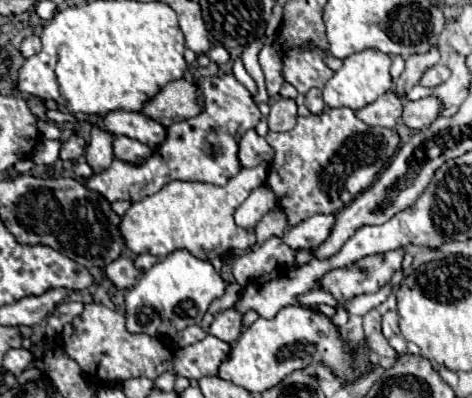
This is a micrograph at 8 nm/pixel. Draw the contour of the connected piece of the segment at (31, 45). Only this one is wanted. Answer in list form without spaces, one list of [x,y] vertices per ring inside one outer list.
[[[29,36],[29,38],[25,38],[23,42],[21,42],[21,54],[25,56],[25,58],[29,58],[29,56],[33,56],[33,54],[37,54],[39,50],[41,50],[41,40],[39,40],[39,36]]]

